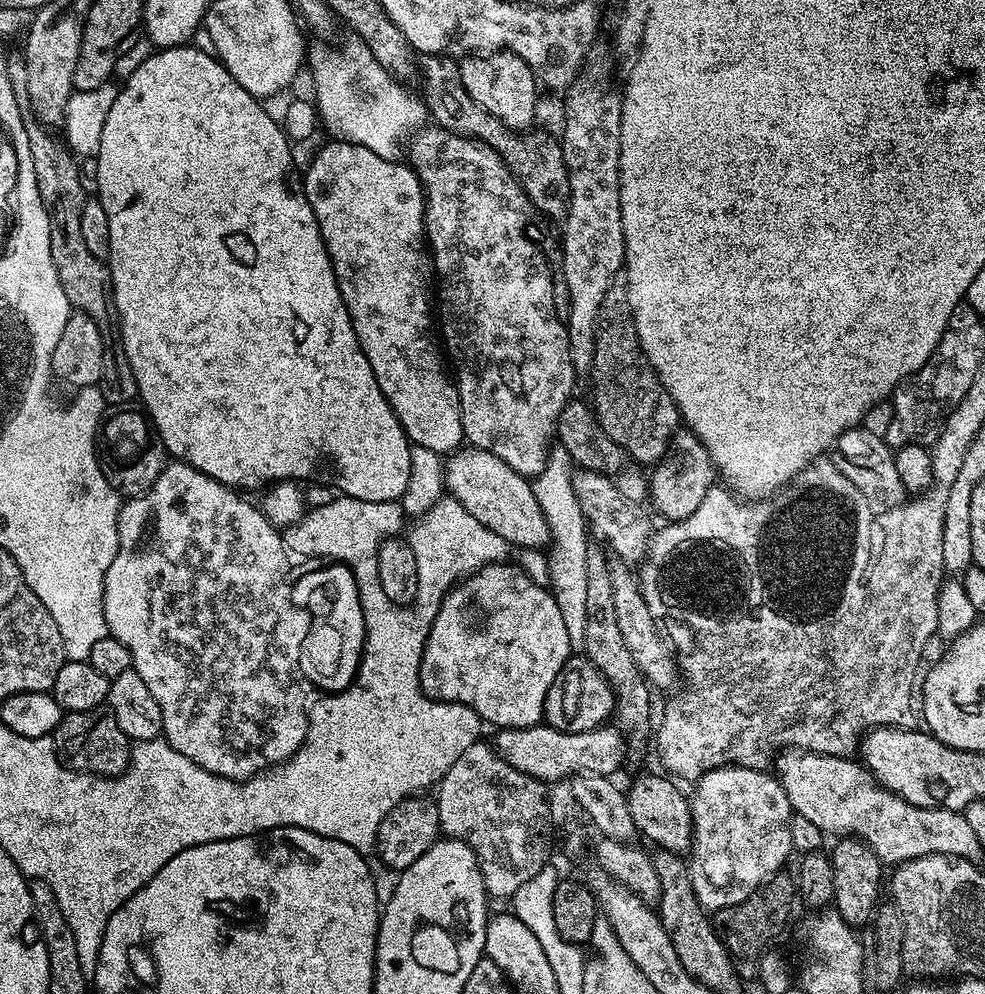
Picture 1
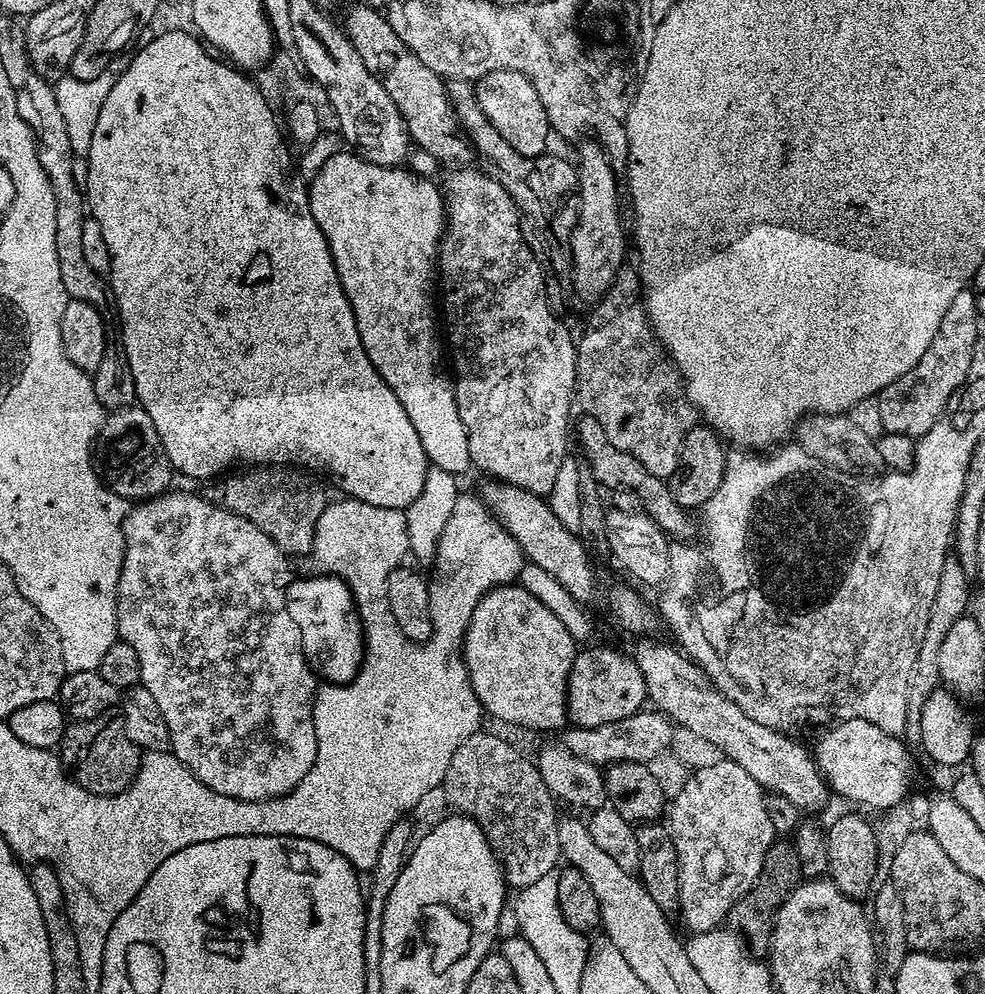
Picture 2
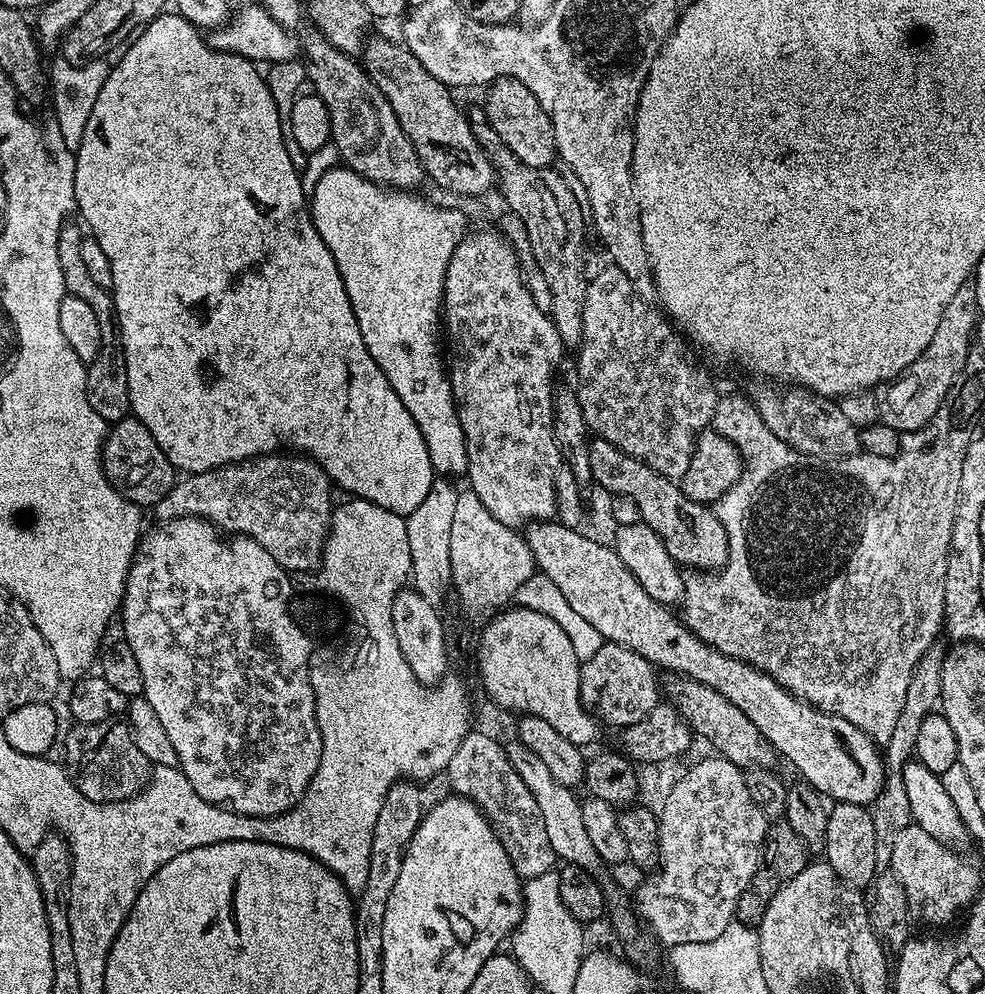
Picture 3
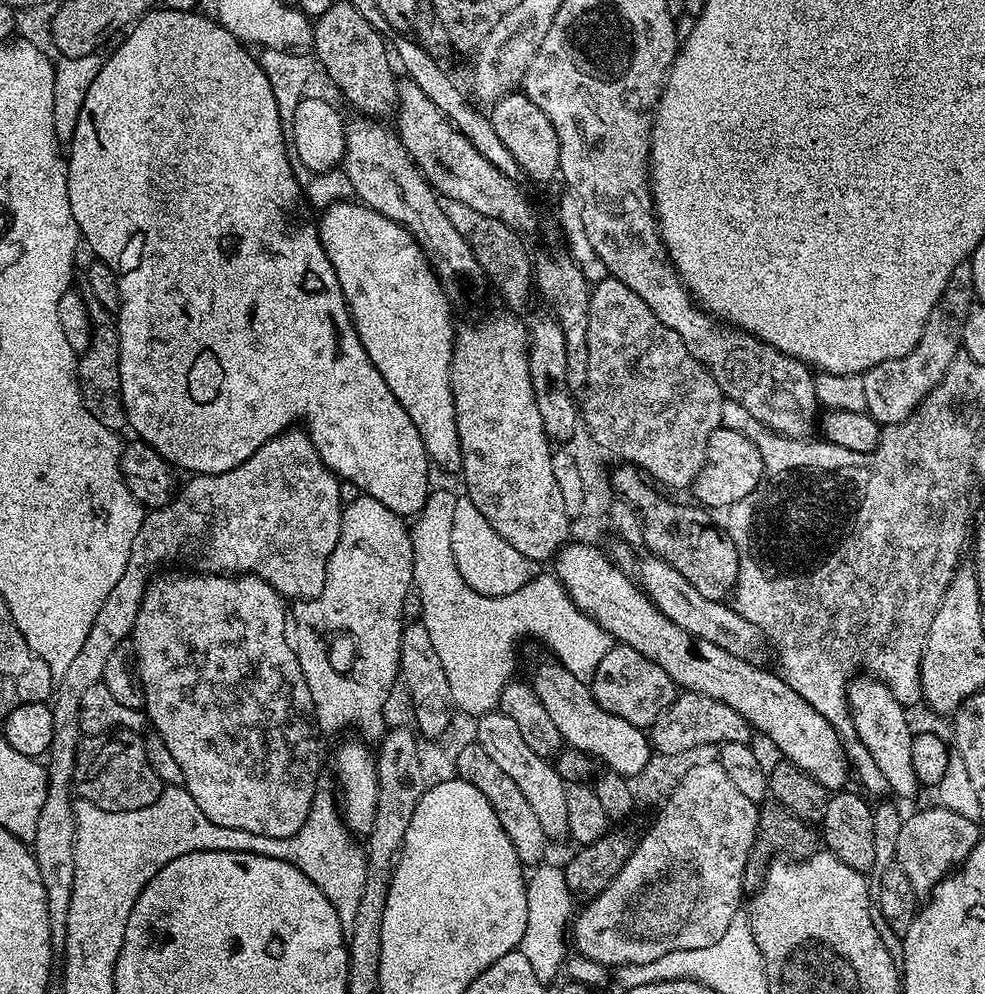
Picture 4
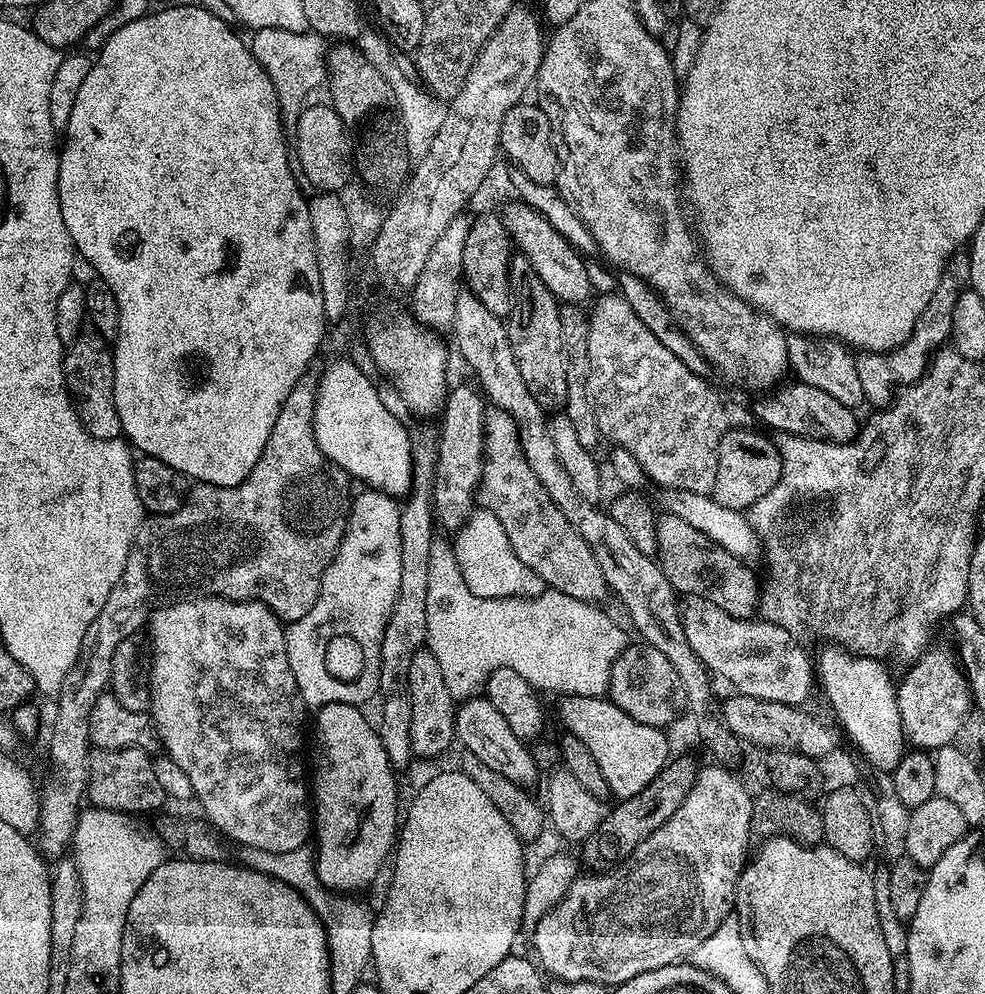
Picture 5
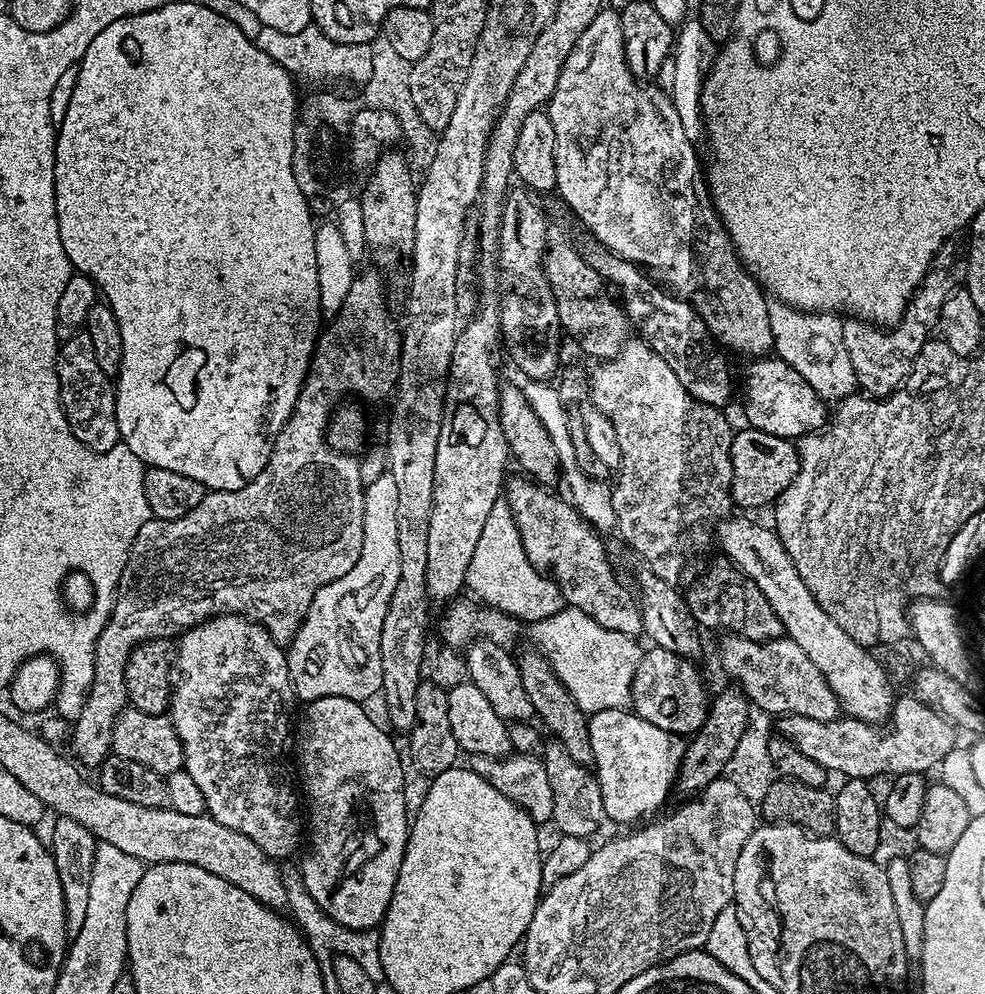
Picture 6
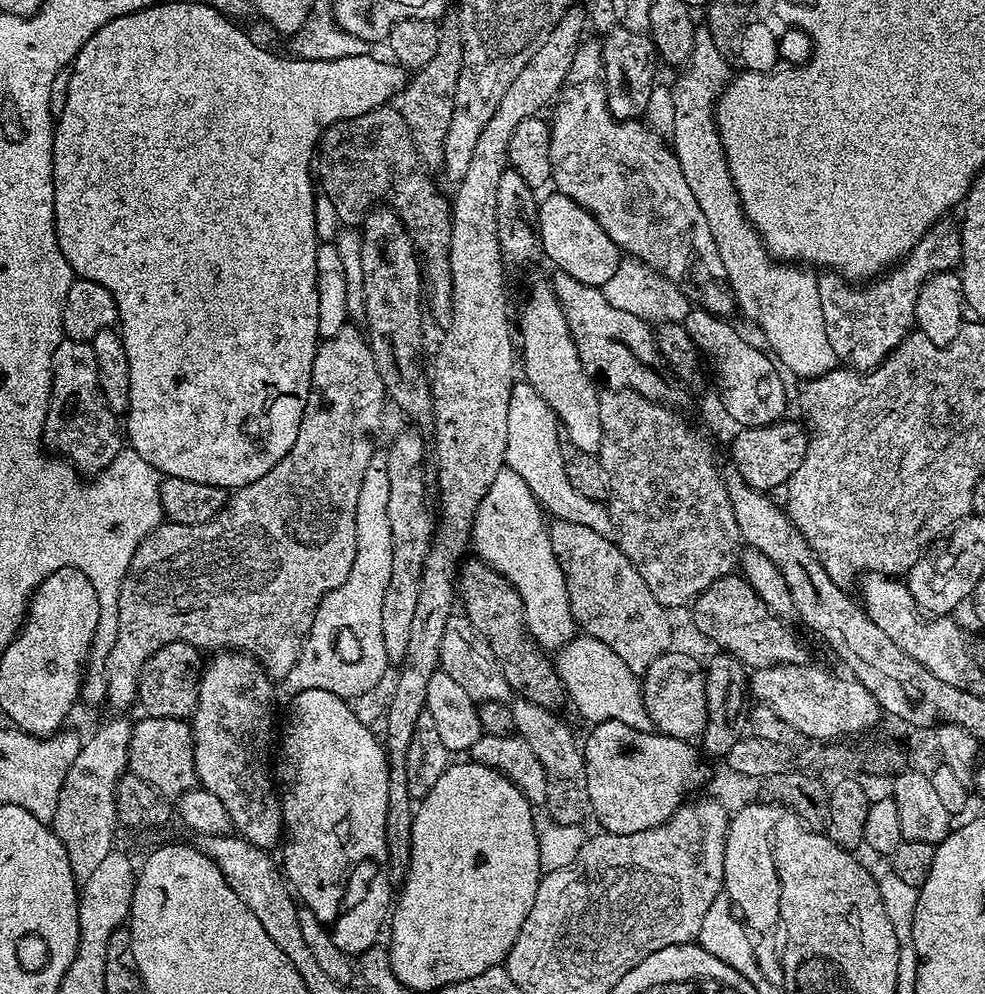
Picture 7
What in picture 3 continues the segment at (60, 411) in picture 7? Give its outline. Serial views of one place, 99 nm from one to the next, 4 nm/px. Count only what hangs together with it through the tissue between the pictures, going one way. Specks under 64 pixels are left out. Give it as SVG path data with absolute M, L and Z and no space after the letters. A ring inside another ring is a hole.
M66 222L58 236L58 263L62 265L62 282L64 291L69 296L82 298L88 303L102 330L102 350L96 360L87 365L88 370L88 401L94 406L96 413L106 422L115 422L124 419L130 412L130 390L126 378L126 366L122 363L122 349L118 343L118 325L116 323L116 304L112 300L111 291L98 282L88 273L82 259L82 238L85 233L78 225Z

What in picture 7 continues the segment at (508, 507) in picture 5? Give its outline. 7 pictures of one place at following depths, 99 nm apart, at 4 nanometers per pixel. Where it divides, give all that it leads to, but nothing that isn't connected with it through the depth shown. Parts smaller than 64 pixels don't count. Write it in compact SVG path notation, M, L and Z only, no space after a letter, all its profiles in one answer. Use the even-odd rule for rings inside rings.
M553 519L548 529L548 537L552 543L554 554L562 566L562 574L566 578L566 590L568 591L568 605L572 611L572 619L576 621L579 631L586 636L598 638L598 642L606 642L636 677L643 677L644 671L663 652L669 651L672 644L672 620L669 609L663 608L650 594L650 586L642 582L642 574L626 558L626 554L616 543L602 533L596 533L590 526L578 525L577 522Z

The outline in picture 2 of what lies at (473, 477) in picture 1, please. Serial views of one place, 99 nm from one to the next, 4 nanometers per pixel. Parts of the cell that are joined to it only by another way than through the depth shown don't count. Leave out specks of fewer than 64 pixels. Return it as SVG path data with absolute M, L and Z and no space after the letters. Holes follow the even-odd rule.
M489 479L484 483L488 484L478 489L480 499L491 510L496 521L518 542L524 551L525 561L554 574L554 578L558 578L558 582L570 590L574 599L588 602L596 588L596 572L592 569L593 557L579 535L562 526L545 497L536 496L513 484L503 484L501 480Z

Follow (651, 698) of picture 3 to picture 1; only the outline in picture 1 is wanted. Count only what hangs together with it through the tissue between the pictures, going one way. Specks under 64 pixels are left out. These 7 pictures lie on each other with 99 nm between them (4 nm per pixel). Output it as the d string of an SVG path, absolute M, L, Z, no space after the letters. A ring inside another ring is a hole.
M573 654L558 670L554 686L546 694L543 723L563 732L585 732L601 727L616 711L616 699L608 680L583 654Z

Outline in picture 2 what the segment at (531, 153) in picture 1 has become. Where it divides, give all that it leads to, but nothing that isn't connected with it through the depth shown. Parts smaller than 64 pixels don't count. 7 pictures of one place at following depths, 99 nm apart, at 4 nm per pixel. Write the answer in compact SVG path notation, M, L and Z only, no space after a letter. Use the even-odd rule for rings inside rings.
M448 80L446 90L460 131L471 144L473 153L488 163L487 171L507 190L521 213L540 227L541 234L545 236L544 244L548 247L548 264L557 279L567 281L572 274L572 231L578 211L575 167L560 156L518 154L518 150L514 150L514 146L510 146L494 126L490 126L490 118L486 118L482 106L478 106L475 85L471 81Z

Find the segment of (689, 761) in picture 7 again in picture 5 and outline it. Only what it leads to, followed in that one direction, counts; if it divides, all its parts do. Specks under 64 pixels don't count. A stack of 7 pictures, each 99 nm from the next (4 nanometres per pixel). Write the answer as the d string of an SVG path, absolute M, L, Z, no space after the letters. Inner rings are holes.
M564 696L560 704L560 720L571 735L586 742L586 750L594 754L594 762L602 766L609 793L617 801L646 790L670 759L670 741L654 726L634 722L617 704L598 696ZM669 750L669 753L668 753Z

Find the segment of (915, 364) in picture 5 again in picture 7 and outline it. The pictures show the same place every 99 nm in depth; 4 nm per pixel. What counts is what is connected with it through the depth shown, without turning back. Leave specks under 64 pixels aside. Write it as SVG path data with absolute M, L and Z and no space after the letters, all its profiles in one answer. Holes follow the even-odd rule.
M941 218L891 271L863 286L835 274L817 275L826 338L830 338L830 346L834 346L837 361L852 370L871 370L887 360L888 355L913 331L916 299L922 286L934 274L959 269L961 260L962 238L957 221Z

